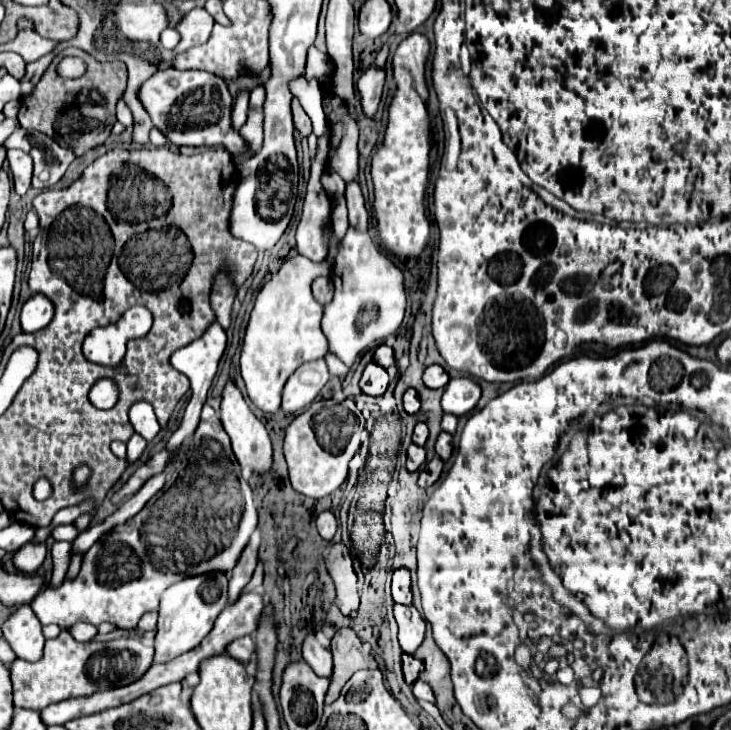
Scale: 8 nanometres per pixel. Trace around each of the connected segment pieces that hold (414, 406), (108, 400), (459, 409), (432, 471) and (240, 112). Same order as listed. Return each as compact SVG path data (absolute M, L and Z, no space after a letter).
M409 388L409 390L403 394L403 408L405 408L405 412L409 412L409 414L419 412L419 398L417 398L417 392L415 392L413 388Z
M101 378L89 392L89 402L93 402L93 406L99 410L109 410L111 406L115 406L117 400L117 384L111 378Z
M459 376L445 386L441 406L447 414L463 416L475 408L479 396L481 396L479 384L467 376Z
M435 456L431 462L427 462L425 464L425 468L421 470L421 474L419 474L419 486L421 488L429 488L429 486L433 486L437 480L439 480L439 476L441 476L441 470L443 470L443 460L439 458L439 456Z
M241 92L237 96L237 104L235 104L233 116L231 116L231 126L235 126L235 130L239 130L245 124L247 110L249 110L249 92Z

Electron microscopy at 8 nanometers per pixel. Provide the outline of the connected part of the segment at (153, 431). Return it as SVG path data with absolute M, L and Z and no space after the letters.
M139 400L131 406L129 410L129 420L135 428L137 434L141 434L147 442L153 440L157 436L157 432L161 430L157 418L155 418L155 412L153 412L153 406L145 400Z

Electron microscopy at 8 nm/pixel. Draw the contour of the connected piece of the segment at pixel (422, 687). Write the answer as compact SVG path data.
M417 680L417 682L413 684L413 694L415 694L415 698L427 700L427 702L435 702L435 696L433 696L431 686L425 684L425 682L421 682L421 680Z

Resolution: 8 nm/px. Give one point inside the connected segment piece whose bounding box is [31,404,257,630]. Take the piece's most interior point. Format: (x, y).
(201, 520)

